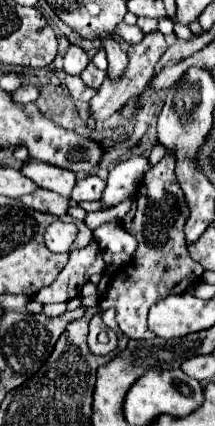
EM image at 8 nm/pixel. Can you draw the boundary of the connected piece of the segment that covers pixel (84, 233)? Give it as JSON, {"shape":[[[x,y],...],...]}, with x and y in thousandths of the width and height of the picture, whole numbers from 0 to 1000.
{"shape":[[[353,516],[353,526],[363,526],[363,559],[344,563],[344,573],[335,573],[335,587],[363,587],[363,582],[391,582],[400,573],[419,573],[419,563],[428,563],[428,540],[391,526],[391,516]]]}

